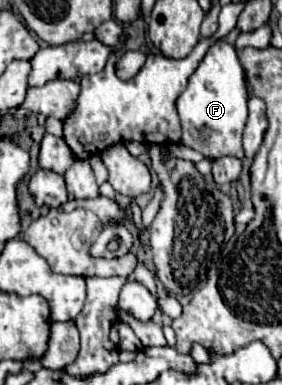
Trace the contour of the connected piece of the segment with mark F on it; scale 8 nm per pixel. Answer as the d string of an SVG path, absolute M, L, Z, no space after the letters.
M218 40L202 58L188 80L186 90L176 100L176 110L182 124L180 142L202 152L206 158L236 156L244 158L242 132L248 120L248 94L244 82L244 68L238 60L236 48L226 40Z

